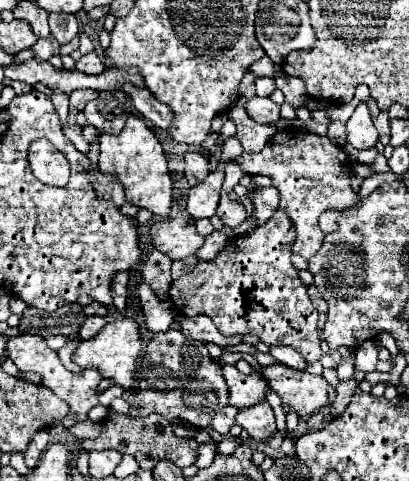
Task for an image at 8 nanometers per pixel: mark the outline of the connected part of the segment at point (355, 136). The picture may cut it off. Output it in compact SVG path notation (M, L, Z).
M364 102L358 104L352 118L346 122L346 132L348 132L348 144L352 144L356 150L368 150L376 144L378 132L372 124L370 110Z

